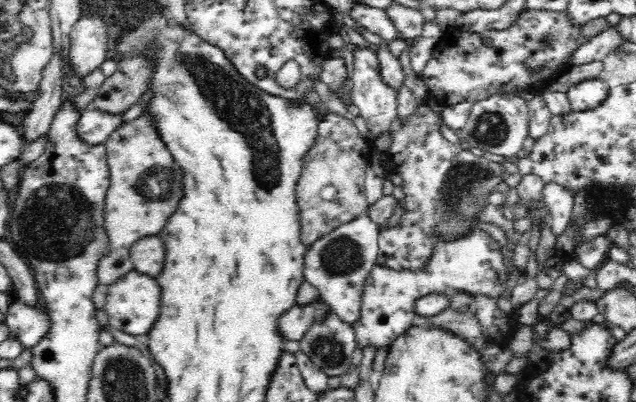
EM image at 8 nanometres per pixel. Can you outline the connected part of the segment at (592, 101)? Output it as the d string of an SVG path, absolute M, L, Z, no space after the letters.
M598 78L586 79L569 88L566 92L570 108L574 112L584 112L600 106L609 93L609 86Z

